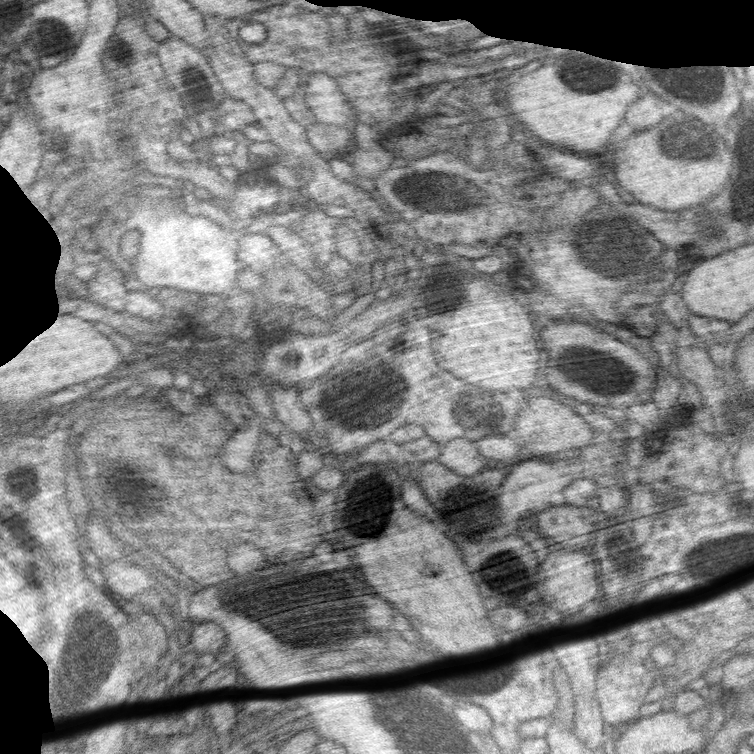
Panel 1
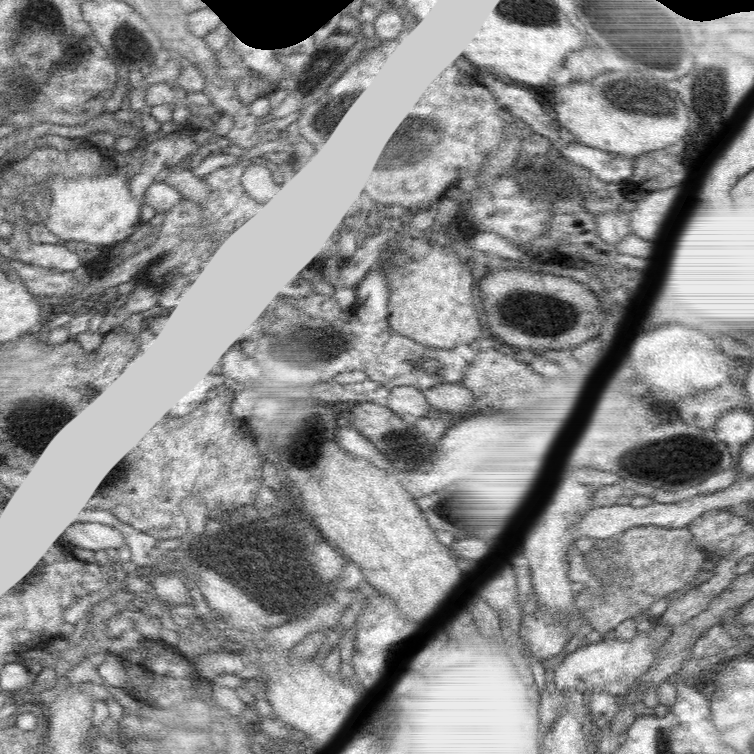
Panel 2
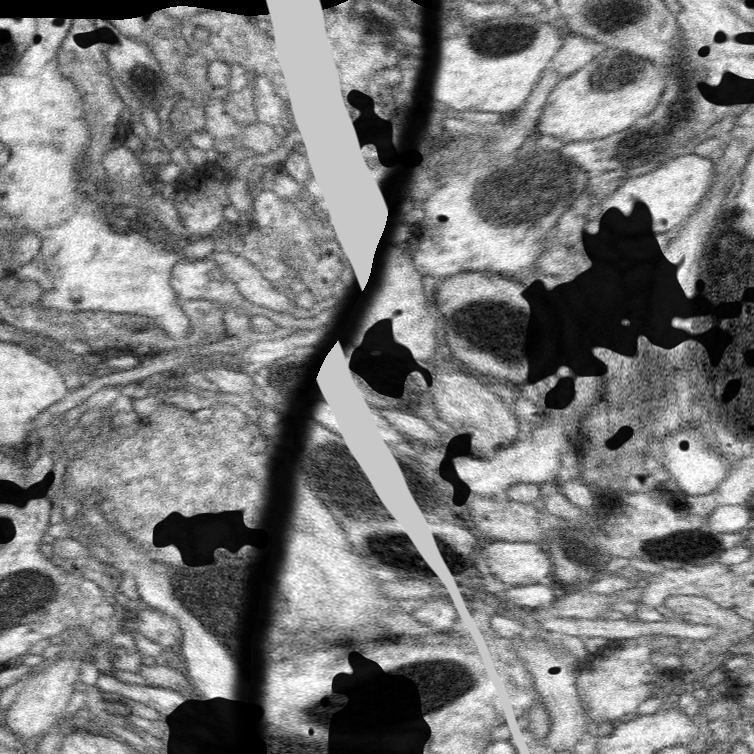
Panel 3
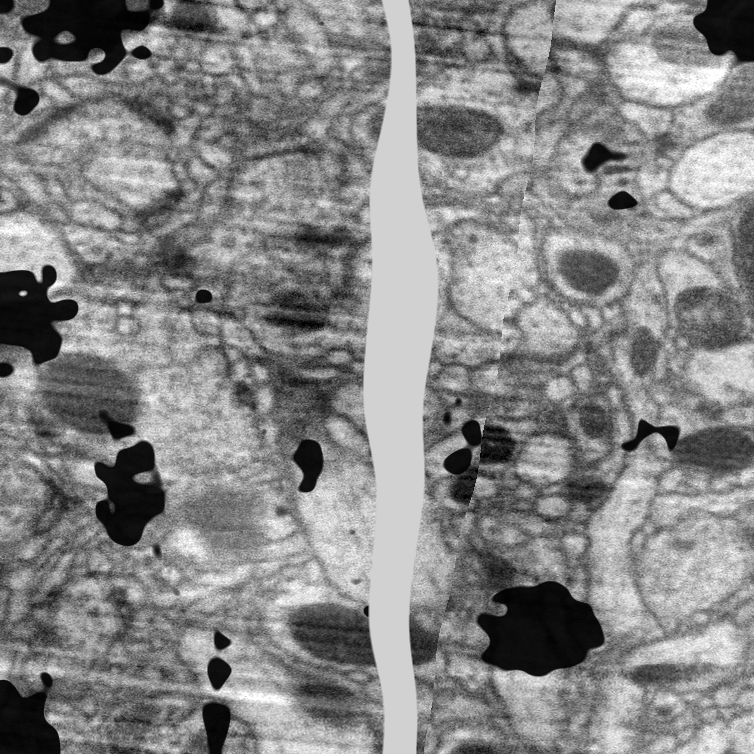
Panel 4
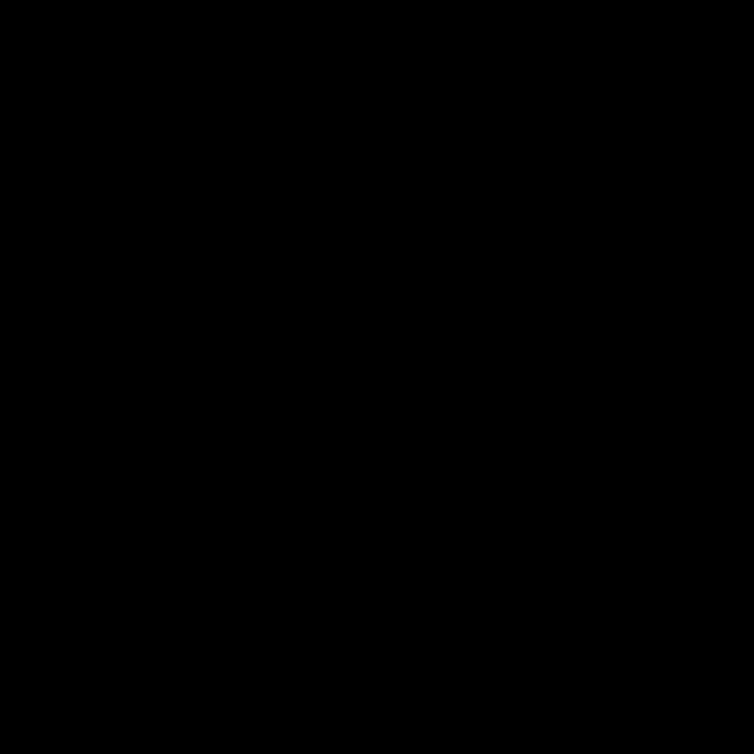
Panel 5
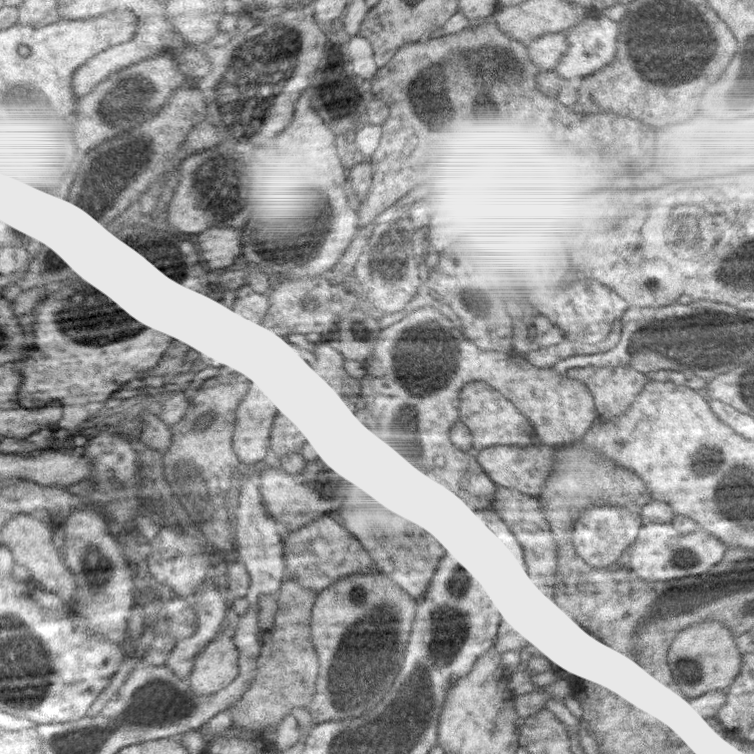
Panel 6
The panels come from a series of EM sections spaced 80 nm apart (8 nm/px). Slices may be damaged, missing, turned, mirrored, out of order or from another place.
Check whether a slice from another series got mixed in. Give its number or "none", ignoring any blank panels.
6

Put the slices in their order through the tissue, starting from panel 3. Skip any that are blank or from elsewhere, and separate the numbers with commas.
3, 1, 2, 4

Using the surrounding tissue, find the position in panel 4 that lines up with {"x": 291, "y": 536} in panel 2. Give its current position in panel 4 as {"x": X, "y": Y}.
{"x": 262, "y": 501}

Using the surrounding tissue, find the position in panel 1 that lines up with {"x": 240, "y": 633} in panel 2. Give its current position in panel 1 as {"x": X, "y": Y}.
{"x": 254, "y": 659}

